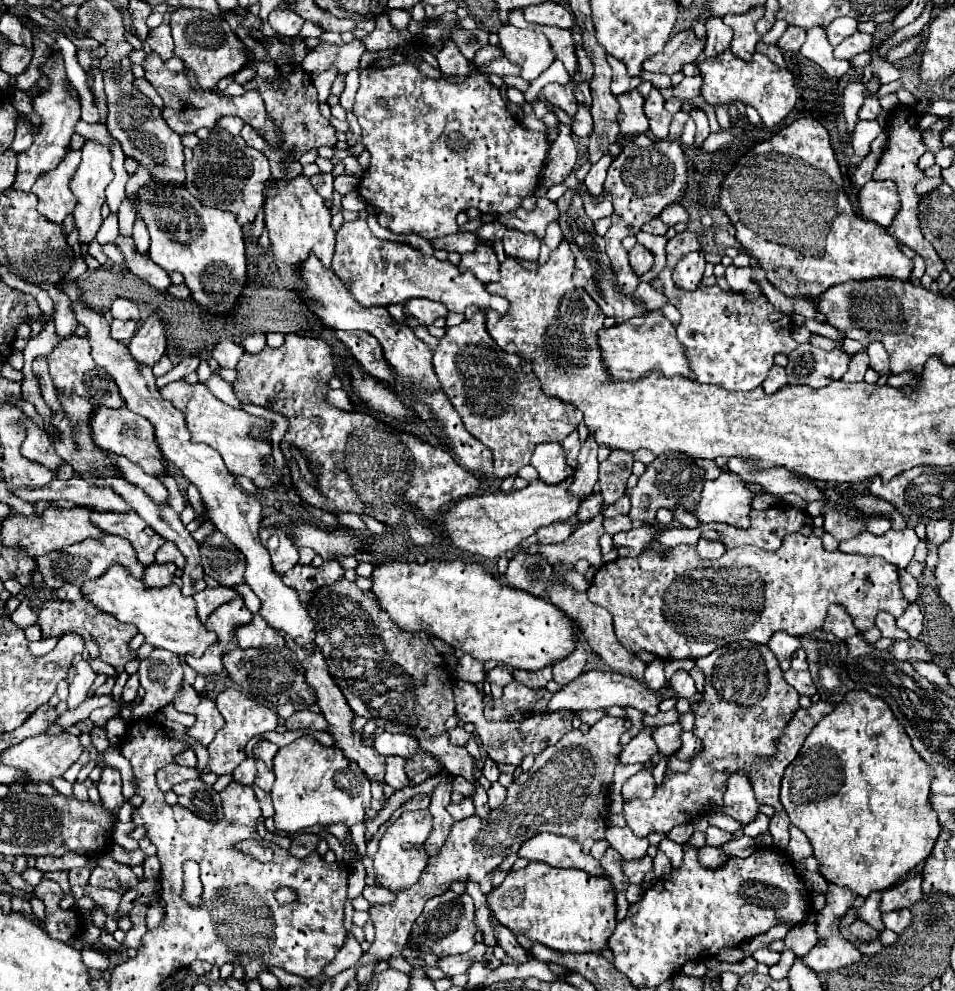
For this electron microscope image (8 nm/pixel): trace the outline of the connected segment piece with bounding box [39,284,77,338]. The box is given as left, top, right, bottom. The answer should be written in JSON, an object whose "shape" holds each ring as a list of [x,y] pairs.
{"shape":[[[41,284],[39,288],[45,290],[51,296],[53,304],[55,304],[55,332],[57,332],[57,336],[59,338],[71,336],[71,332],[77,328],[77,320],[73,316],[69,298],[63,292],[59,292],[55,286],[51,286],[51,284]]]}

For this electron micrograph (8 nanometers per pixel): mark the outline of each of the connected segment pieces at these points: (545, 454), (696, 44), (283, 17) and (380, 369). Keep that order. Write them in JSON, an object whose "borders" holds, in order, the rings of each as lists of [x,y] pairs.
{"borders":[[[[539,444],[533,450],[531,466],[539,472],[539,478],[547,484],[559,484],[573,476],[573,468],[567,466],[561,444]]],[[[691,28],[677,32],[667,46],[663,48],[663,52],[655,54],[655,58],[649,58],[643,66],[643,70],[647,72],[661,72],[661,74],[675,74],[679,72],[685,64],[695,62],[697,56],[703,52],[705,48],[705,40],[697,38],[695,32]]],[[[273,10],[269,14],[269,24],[275,32],[279,32],[281,36],[297,36],[301,26],[303,26],[303,18],[299,14],[295,14],[293,10]]],[[[337,330],[337,338],[349,348],[349,352],[355,356],[355,360],[371,376],[391,380],[391,370],[387,370],[387,362],[383,362],[383,350],[371,334],[363,332],[363,330],[355,330],[355,332]]]]}

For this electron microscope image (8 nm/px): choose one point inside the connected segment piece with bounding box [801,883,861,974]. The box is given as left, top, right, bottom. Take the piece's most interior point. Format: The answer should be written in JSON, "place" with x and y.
{"place":[831,953]}

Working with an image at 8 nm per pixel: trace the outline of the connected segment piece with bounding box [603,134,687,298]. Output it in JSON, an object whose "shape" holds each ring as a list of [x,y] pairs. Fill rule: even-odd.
{"shape":[[[639,134],[625,142],[621,154],[611,162],[603,196],[615,206],[611,216],[613,224],[605,234],[607,242],[607,256],[611,260],[611,270],[615,272],[615,286],[623,296],[633,296],[635,288],[639,286],[639,276],[631,274],[631,266],[627,262],[627,250],[621,246],[625,236],[637,234],[641,226],[653,218],[657,218],[667,206],[679,202],[687,190],[687,156],[677,140],[653,140],[649,134]],[[627,154],[627,156],[623,156]],[[629,178],[629,186],[627,180]]]}

